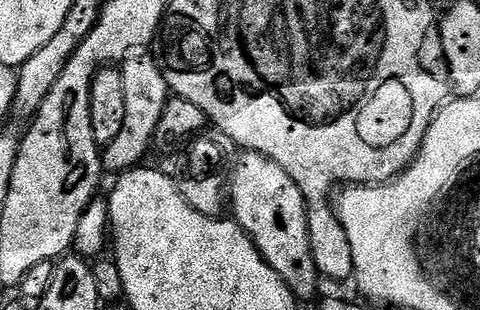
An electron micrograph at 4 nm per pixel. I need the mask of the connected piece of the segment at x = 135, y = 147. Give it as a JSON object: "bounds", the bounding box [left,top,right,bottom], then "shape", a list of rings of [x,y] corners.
{"bounds":[102,55,170,175],"shape":[[[132,55],[123,62],[122,72],[126,83],[126,119],[122,123],[122,132],[114,143],[103,146],[102,165],[112,175],[127,173],[141,164],[140,161],[148,153],[152,140],[156,137],[156,129],[161,128],[160,120],[170,96],[170,90],[164,73],[155,60],[148,55]]]}

